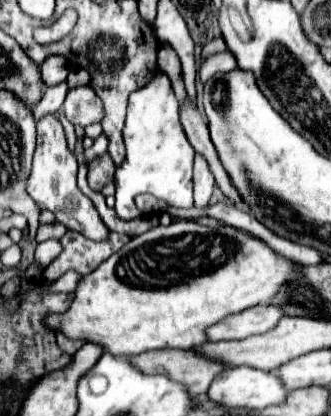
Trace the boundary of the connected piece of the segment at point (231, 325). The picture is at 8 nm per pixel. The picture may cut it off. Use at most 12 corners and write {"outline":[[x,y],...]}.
{"outline":[[253,306],[207,330],[217,340],[265,334],[285,316],[281,306]]}

